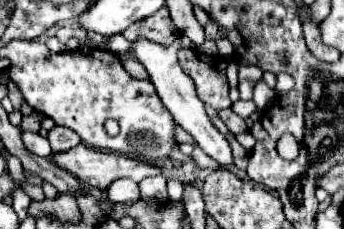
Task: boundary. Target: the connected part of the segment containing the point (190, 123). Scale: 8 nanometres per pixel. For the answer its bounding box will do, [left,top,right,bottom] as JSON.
[131,36,233,166]

